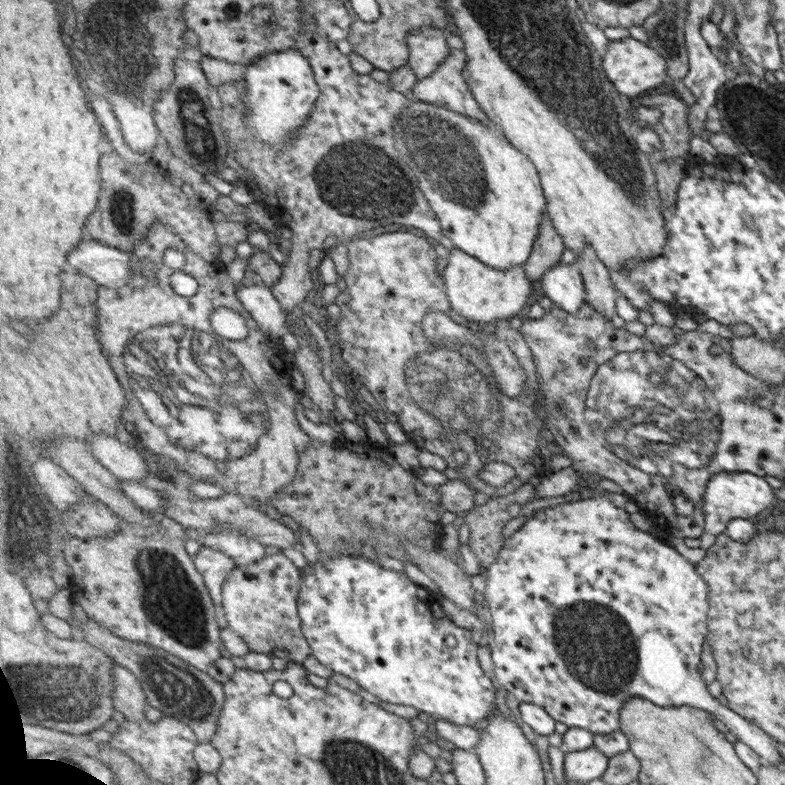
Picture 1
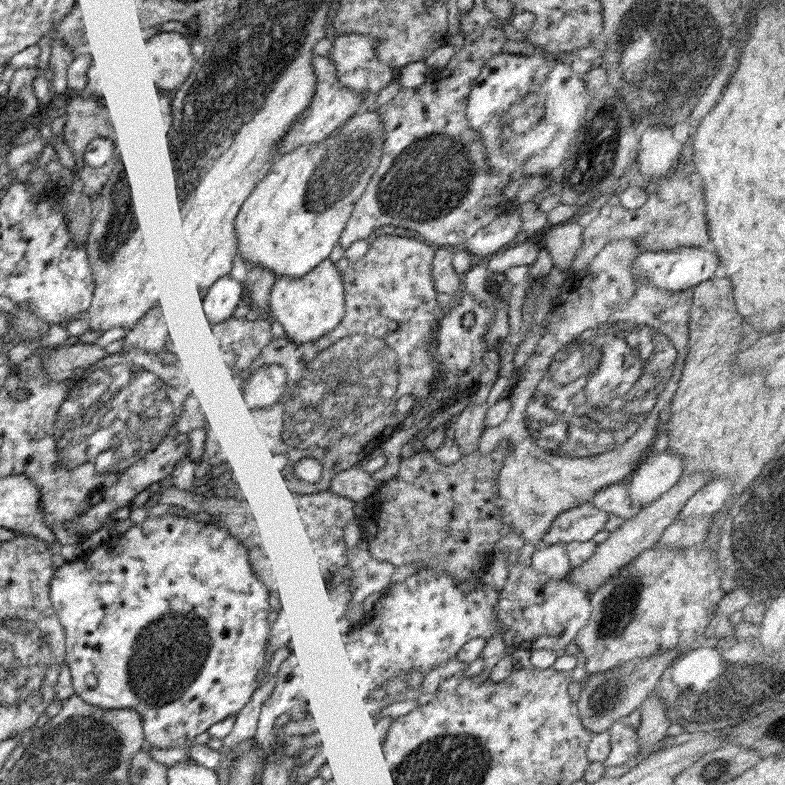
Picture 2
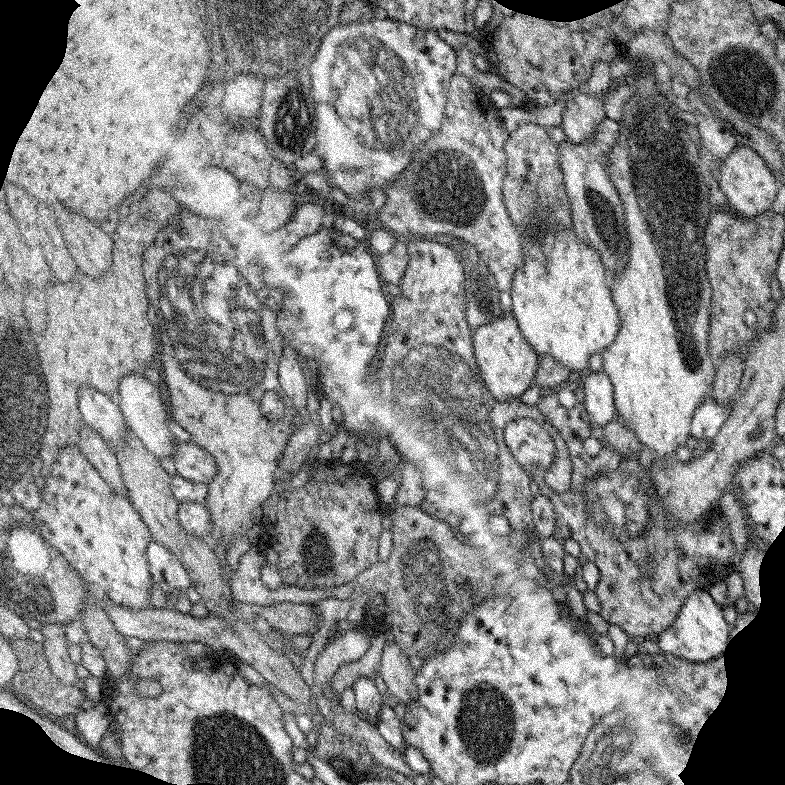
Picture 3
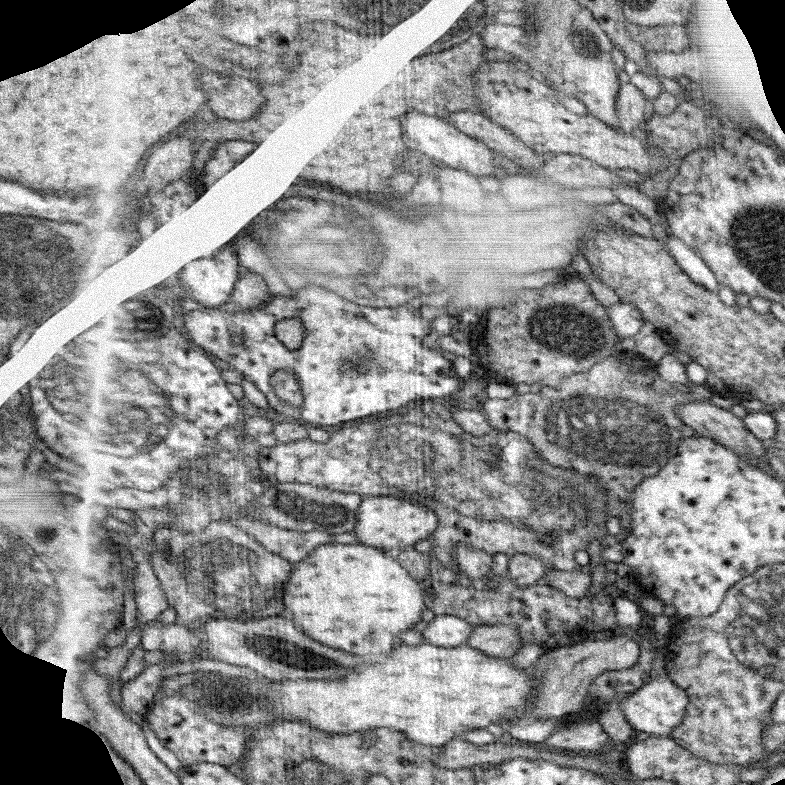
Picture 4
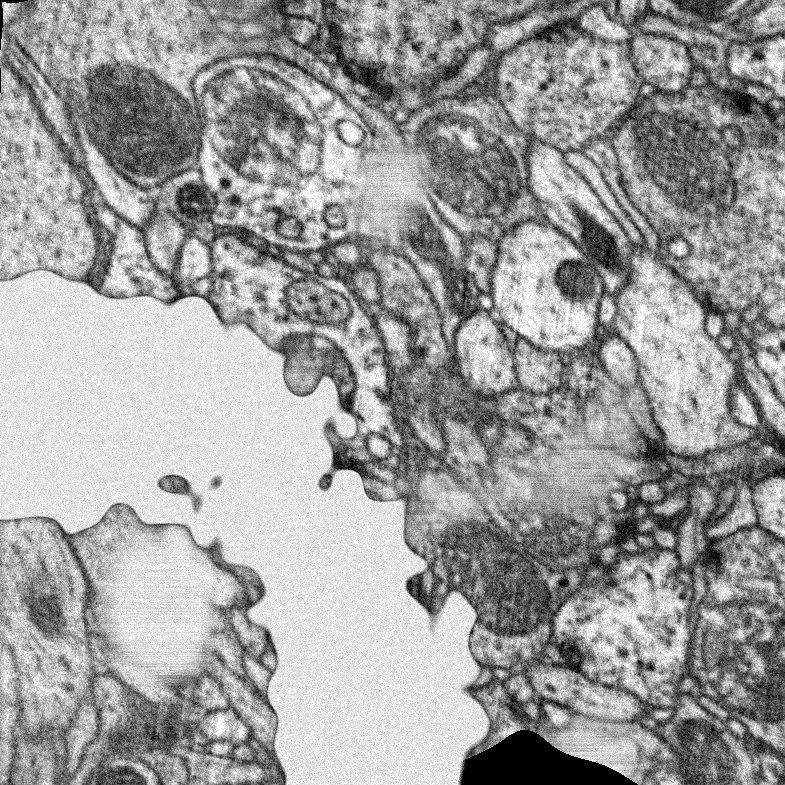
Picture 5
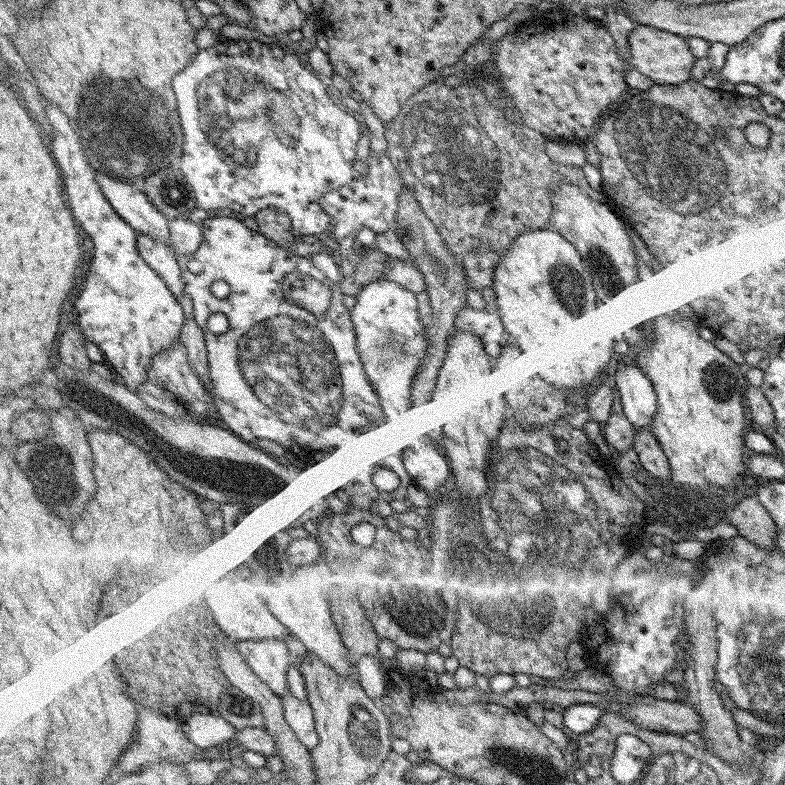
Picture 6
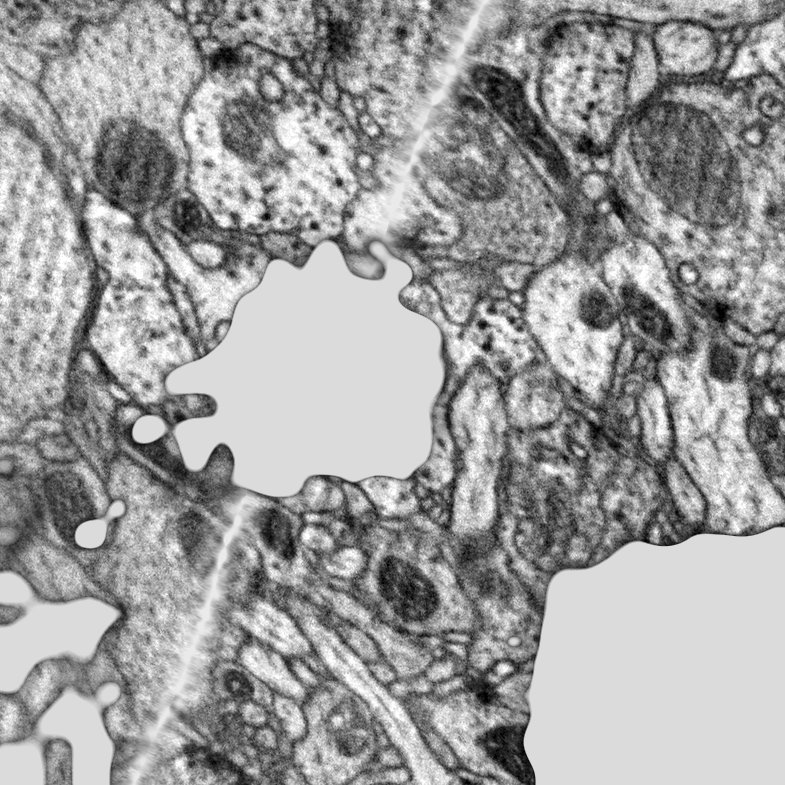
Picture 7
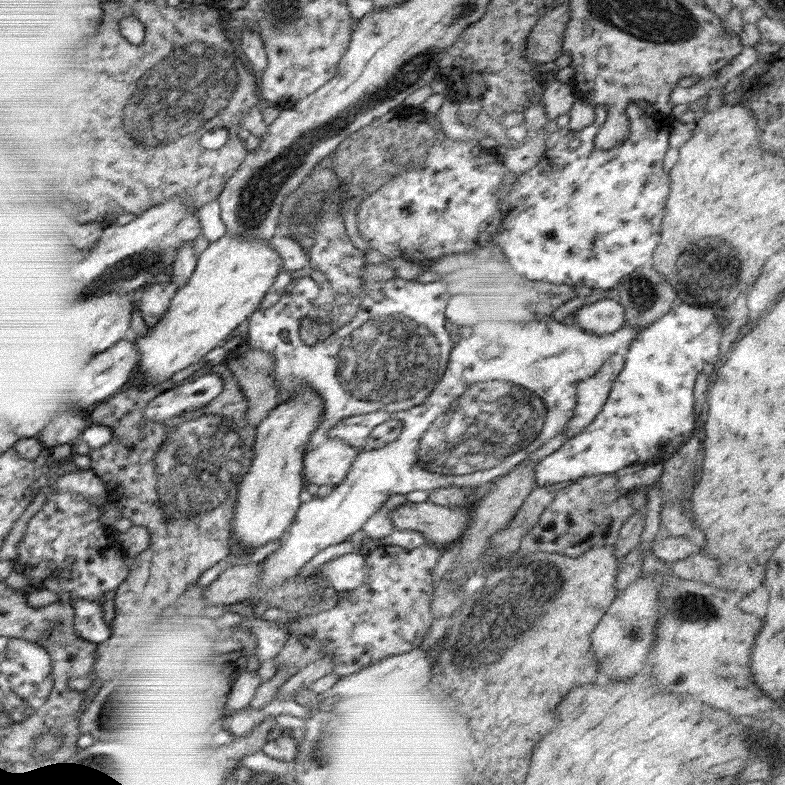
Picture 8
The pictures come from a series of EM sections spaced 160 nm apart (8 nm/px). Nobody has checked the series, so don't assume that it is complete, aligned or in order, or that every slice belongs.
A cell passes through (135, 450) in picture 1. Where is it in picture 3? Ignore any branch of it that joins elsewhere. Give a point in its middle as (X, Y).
(143, 408)

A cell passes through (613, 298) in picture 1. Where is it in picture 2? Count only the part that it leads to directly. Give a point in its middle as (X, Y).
(147, 334)

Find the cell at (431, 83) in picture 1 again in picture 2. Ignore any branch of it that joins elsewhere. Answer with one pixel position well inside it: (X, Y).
(330, 105)

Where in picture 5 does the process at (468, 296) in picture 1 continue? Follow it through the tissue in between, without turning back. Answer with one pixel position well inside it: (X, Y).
(488, 368)

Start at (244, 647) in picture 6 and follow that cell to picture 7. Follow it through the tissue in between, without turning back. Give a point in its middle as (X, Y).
(269, 665)

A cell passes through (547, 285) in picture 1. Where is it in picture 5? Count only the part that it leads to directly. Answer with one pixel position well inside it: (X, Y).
(619, 360)

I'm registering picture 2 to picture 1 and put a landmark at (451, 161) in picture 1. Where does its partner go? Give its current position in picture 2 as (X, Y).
(344, 158)

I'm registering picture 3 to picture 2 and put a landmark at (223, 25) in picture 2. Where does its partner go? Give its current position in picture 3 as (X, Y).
(699, 124)

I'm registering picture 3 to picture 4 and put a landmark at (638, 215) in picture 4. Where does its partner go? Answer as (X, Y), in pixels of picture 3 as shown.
(207, 640)

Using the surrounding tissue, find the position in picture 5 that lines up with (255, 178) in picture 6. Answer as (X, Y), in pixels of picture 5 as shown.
(269, 188)

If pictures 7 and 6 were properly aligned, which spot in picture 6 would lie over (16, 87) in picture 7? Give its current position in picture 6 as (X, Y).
(2, 65)

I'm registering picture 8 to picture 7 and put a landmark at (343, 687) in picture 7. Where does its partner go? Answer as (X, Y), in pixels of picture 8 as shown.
(343, 695)

